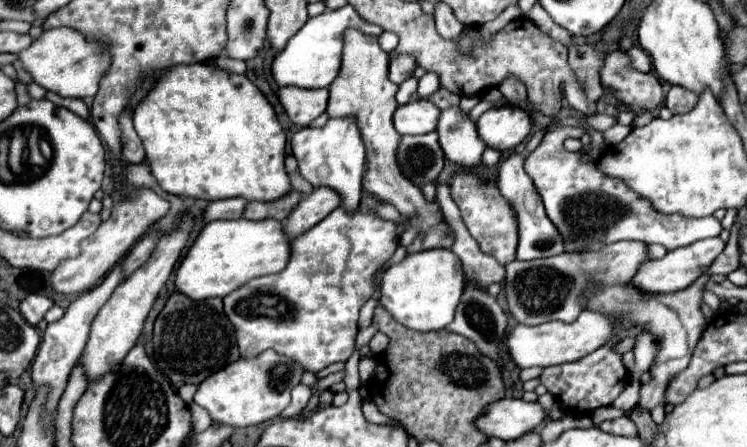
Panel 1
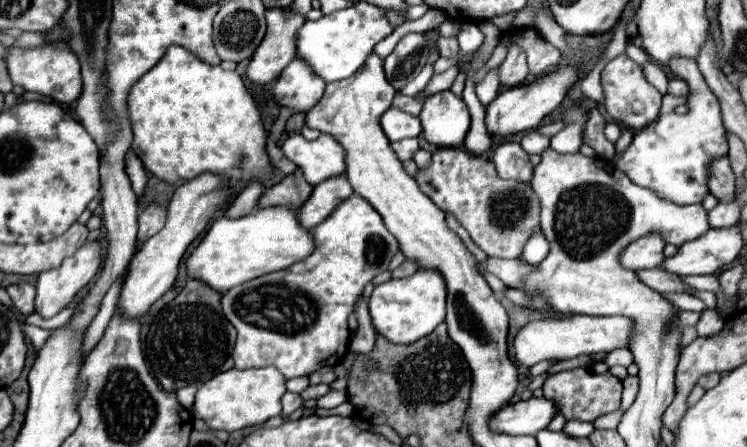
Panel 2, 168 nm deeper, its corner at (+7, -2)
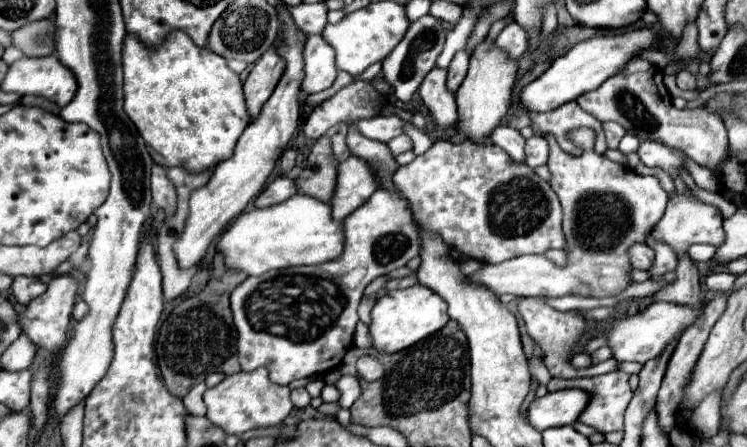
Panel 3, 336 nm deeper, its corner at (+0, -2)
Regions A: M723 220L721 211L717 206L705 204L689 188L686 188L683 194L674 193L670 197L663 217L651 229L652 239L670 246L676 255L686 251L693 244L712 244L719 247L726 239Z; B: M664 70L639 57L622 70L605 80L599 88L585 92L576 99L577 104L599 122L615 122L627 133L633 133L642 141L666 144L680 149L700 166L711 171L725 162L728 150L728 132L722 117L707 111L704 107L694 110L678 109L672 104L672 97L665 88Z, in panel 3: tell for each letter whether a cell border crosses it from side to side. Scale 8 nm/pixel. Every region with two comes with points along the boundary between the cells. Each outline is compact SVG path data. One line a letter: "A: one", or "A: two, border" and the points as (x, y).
A: one
B: one

